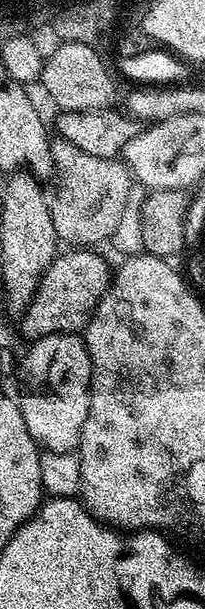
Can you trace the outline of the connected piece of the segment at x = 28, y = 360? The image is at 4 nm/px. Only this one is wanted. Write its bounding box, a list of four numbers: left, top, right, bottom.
[18,332,92,453]

